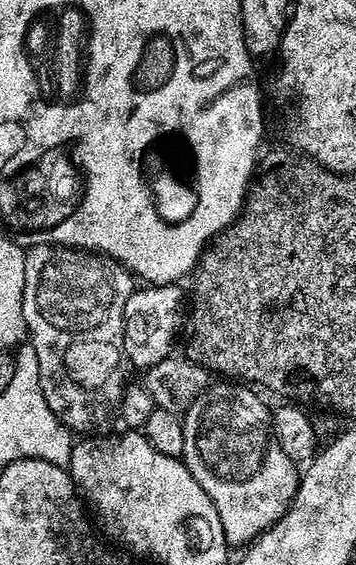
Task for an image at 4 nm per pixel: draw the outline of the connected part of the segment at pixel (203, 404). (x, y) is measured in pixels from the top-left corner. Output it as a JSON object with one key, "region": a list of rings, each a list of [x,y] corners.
{"region":[[[226,383],[230,385],[211,384],[181,414],[184,427],[184,460],[188,471],[204,487],[208,499],[216,507],[220,515],[220,523],[224,527],[227,546],[245,547],[258,534],[269,529],[282,518],[290,500],[298,490],[299,466],[291,457],[284,455],[284,447],[280,447],[274,430],[271,428],[271,406],[266,406],[257,397],[253,388],[242,383]]]}

